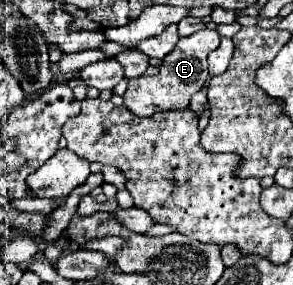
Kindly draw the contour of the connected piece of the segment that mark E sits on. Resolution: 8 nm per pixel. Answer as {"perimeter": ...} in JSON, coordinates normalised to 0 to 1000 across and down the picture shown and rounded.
{"perimeter":[[[686,102],[652,130],[611,137],[597,172],[556,207],[536,249],[509,249],[468,277],[440,277],[440,305],[420,333],[427,368],[474,411],[515,411],[522,396],[570,382],[631,382],[652,333],[706,298],[706,193],[747,165],[747,144],[747,116],[713,102]]]}

